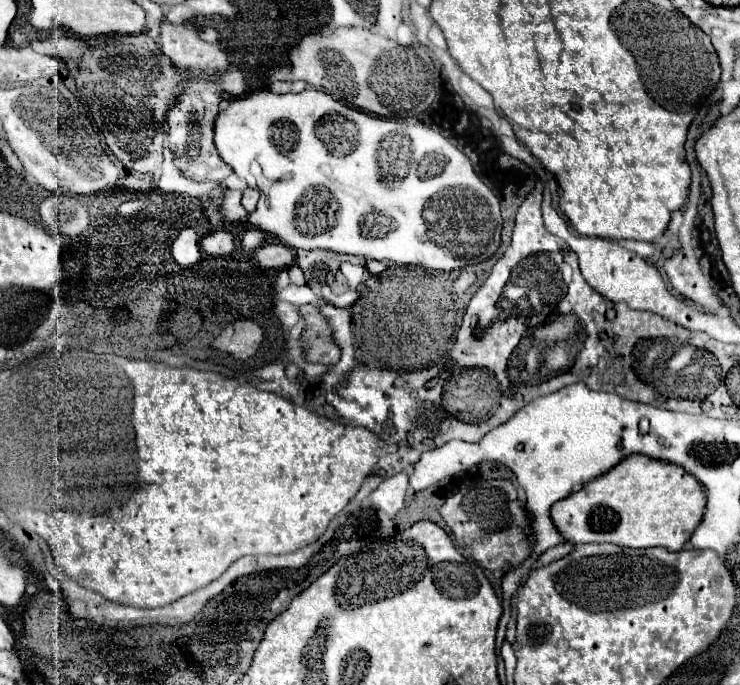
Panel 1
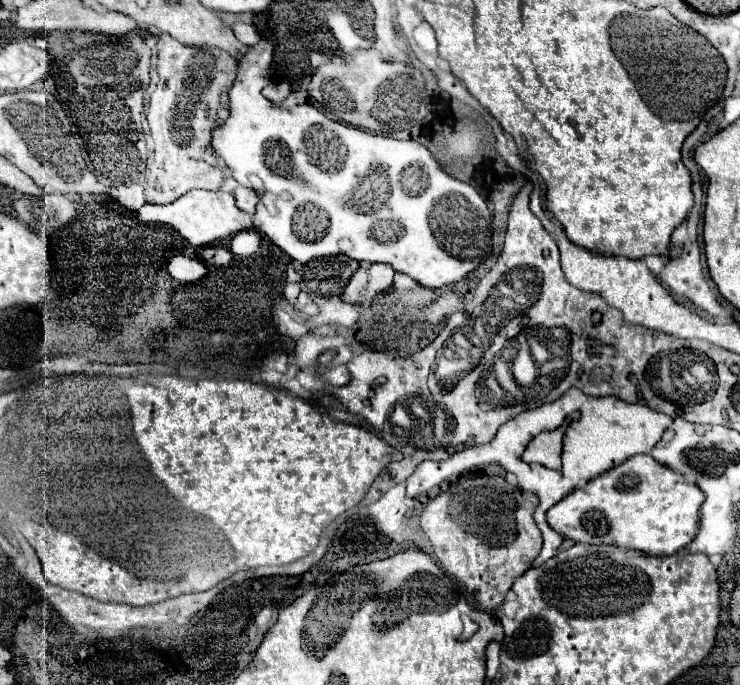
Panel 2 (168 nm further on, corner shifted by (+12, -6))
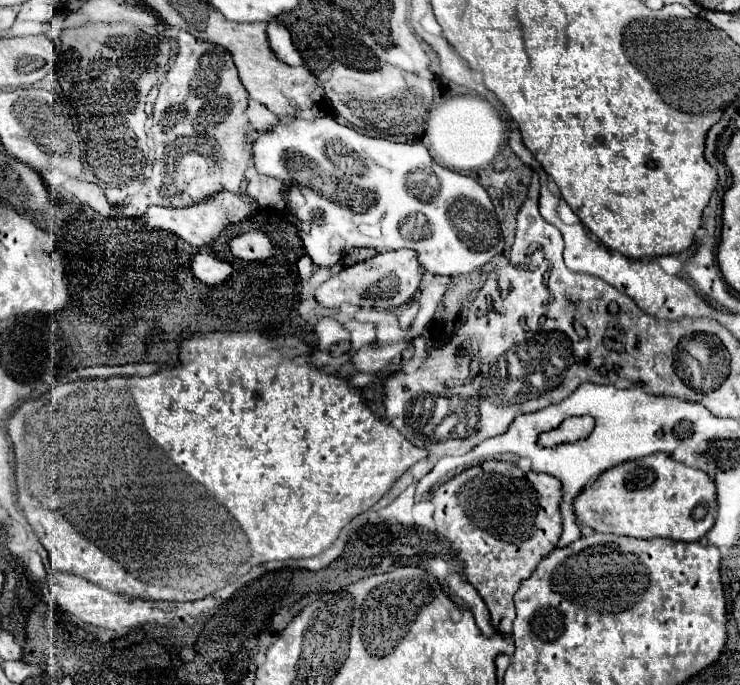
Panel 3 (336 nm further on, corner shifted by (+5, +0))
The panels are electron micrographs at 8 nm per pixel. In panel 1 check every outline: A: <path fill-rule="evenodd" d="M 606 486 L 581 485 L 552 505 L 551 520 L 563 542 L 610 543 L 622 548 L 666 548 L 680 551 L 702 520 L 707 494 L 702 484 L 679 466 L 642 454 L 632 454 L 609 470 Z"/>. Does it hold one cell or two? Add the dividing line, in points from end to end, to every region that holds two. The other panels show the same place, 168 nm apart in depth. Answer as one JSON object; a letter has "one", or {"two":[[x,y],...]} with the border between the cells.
{"A":"one"}

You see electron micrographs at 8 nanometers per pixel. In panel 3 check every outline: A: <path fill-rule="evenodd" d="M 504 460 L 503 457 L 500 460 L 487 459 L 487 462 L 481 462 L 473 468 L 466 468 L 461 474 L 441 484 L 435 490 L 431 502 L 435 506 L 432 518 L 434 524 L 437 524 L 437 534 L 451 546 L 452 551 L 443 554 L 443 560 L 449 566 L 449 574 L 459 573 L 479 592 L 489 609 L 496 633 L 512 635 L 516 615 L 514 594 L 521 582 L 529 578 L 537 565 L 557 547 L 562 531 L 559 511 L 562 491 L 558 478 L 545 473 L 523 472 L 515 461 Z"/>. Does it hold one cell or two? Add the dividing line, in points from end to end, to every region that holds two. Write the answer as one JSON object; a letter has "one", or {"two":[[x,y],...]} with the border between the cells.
{"A":"one"}

